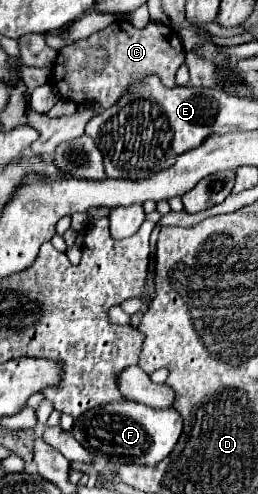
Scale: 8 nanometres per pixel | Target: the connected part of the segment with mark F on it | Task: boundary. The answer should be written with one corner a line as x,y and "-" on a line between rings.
124,400
88,410
80,418
76,418
72,434
92,456
100,460
112,462
116,466
122,464
154,466
162,462
162,458
166,458
170,450
176,446
182,428
184,428
182,416
174,408
154,410
144,404

